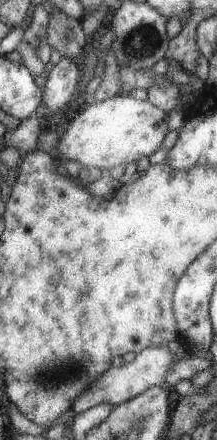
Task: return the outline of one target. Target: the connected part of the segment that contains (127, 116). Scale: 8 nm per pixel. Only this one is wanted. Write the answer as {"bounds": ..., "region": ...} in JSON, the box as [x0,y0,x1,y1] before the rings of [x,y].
{"bounds":[54,94,170,173],"region":[[[129,94],[94,103],[82,112],[75,114],[65,133],[61,136],[54,155],[59,157],[59,160],[65,160],[66,163],[78,162],[83,171],[99,168],[103,173],[112,170],[114,166],[120,166],[120,164],[137,163],[143,156],[148,157],[161,148],[162,141],[170,132],[166,123],[167,116],[168,112],[164,112],[162,108],[152,104],[147,98],[140,100],[132,98]]]}

